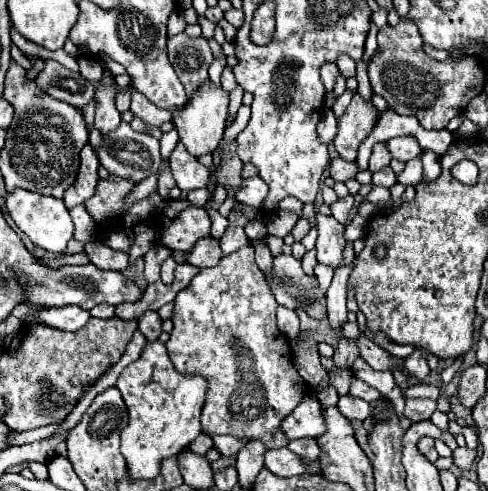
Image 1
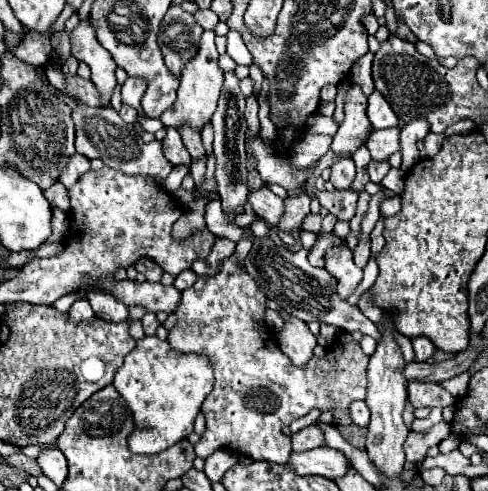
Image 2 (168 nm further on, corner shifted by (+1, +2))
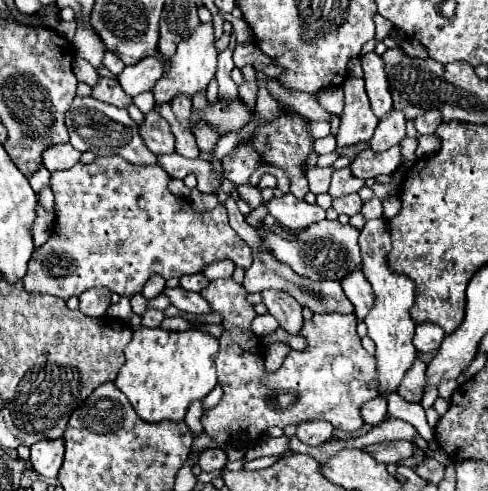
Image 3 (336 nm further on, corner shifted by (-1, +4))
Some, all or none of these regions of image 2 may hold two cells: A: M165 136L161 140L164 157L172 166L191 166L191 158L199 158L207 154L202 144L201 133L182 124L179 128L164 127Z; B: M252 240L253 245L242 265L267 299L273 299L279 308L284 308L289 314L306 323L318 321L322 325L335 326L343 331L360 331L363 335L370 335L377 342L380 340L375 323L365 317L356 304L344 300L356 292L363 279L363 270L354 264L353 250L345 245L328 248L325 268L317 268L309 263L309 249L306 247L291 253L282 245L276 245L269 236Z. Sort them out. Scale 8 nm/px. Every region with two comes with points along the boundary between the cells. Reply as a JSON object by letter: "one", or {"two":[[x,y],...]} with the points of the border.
{"A":{"two":[[177,128],[176,130],[180,135],[183,145],[191,157]]},"B":{"two":[[325,268],[336,281],[336,291],[343,299]]}}

